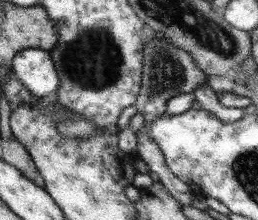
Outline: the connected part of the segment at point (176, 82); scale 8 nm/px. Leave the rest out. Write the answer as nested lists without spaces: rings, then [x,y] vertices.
[[[146,28],[145,32],[148,37],[145,38],[145,46],[142,50],[144,56],[142,88],[136,100],[136,107],[147,124],[154,123],[154,119],[158,121],[157,117],[166,113],[166,102],[171,97],[193,92],[199,85],[207,83],[208,75],[194,64],[189,52],[174,48],[169,43],[169,39],[158,38],[150,28]]]

